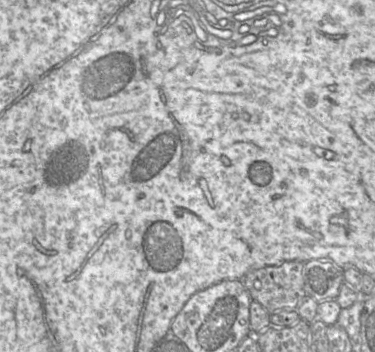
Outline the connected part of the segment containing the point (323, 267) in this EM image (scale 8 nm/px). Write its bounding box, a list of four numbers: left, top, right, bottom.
[304,259,344,301]

